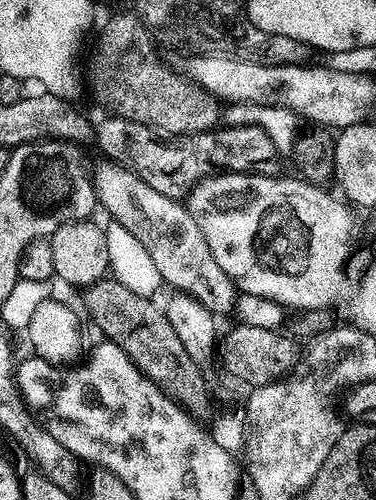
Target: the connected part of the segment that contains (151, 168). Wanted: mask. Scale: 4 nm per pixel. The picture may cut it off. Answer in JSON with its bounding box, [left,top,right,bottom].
[95,114,267,200]

